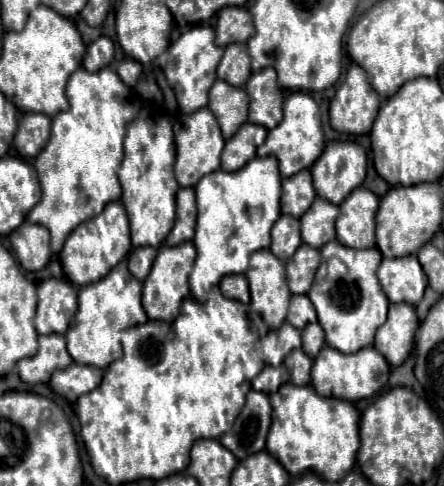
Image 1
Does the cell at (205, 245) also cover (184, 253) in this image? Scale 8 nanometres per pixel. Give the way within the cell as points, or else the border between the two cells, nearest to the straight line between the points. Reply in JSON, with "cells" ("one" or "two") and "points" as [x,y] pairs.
{"cells":"two","points":[[191,295],[191,290],[189,287],[189,275],[192,271],[193,263],[195,262],[197,256],[196,247],[194,246],[194,243],[192,241]]}

